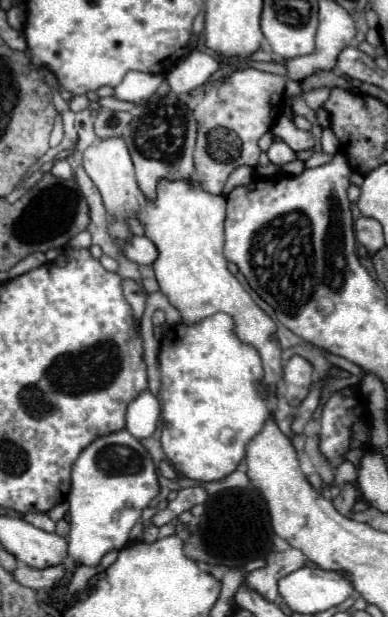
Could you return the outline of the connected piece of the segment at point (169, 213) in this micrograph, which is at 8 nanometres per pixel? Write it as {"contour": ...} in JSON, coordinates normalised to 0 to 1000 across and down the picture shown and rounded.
{"contour":[[[410,292],[405,318],[394,324],[374,324],[369,340],[353,347],[358,360],[374,370],[374,382],[405,399],[410,415],[394,425],[399,451],[410,457],[410,470],[436,483],[441,496],[461,502],[466,519],[477,525],[508,525],[559,506],[580,506],[606,522],[606,541],[621,554],[662,564],[673,583],[678,583],[678,613],[662,619],[668,639],[693,642],[714,635],[714,622],[729,613],[729,593],[724,593],[724,561],[709,541],[709,522],[652,489],[652,483],[631,473],[631,467],[616,460],[616,454],[590,441],[585,421],[575,415],[575,360],[580,360],[580,321],[564,314],[528,311],[508,295],[497,292]]]}

